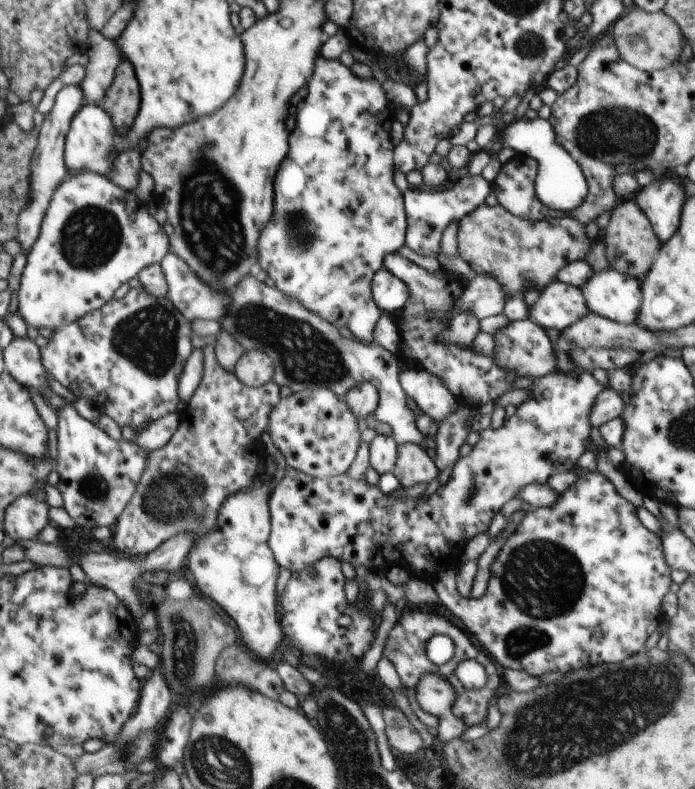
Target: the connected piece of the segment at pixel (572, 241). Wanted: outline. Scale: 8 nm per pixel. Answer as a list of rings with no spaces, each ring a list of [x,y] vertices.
[[[483,202],[469,214],[462,216],[457,223],[457,252],[470,266],[471,274],[494,278],[509,298],[523,296],[531,288],[537,292],[541,291],[549,283],[557,280],[558,272],[566,264],[583,261],[589,250],[589,239],[585,236],[585,226],[575,220],[574,216],[566,214],[553,216],[549,221],[532,221],[507,212],[507,209],[504,209],[501,204],[487,206]]]

